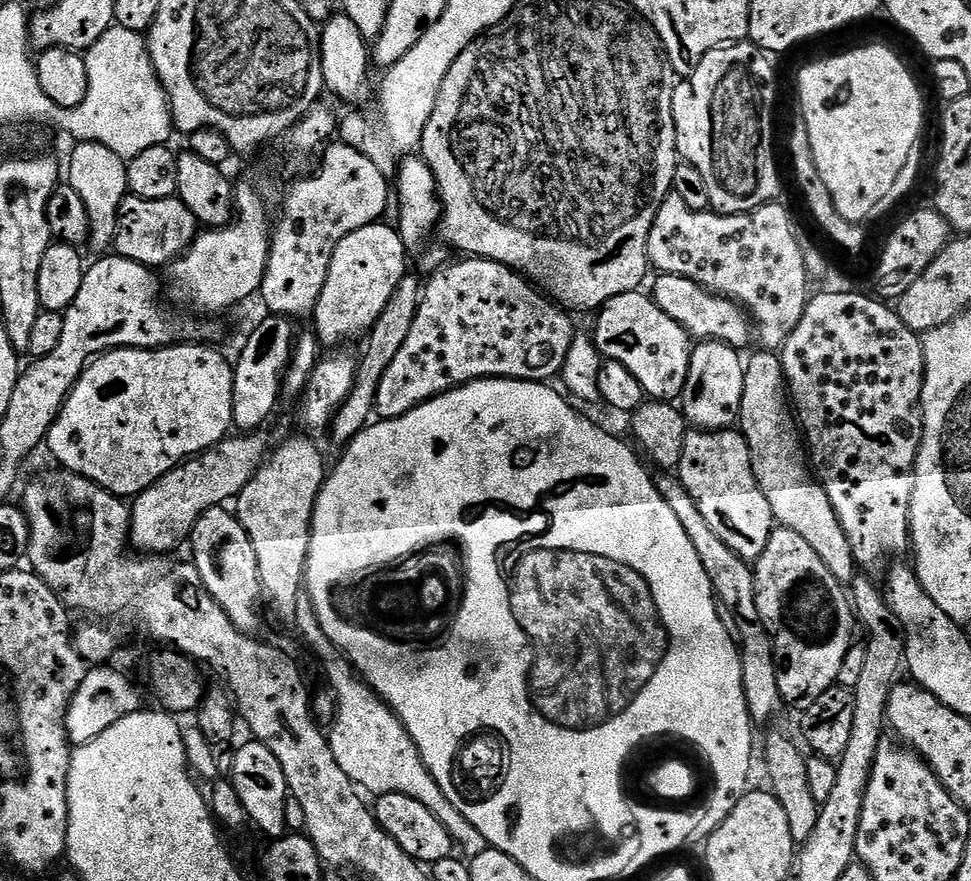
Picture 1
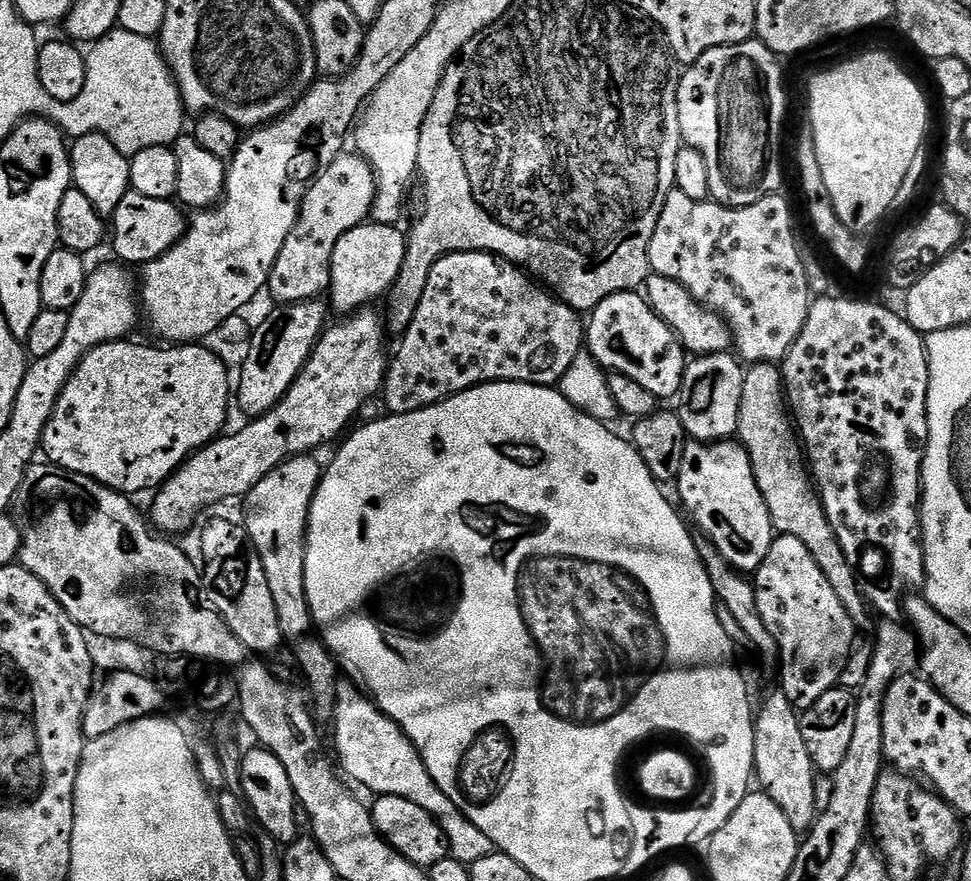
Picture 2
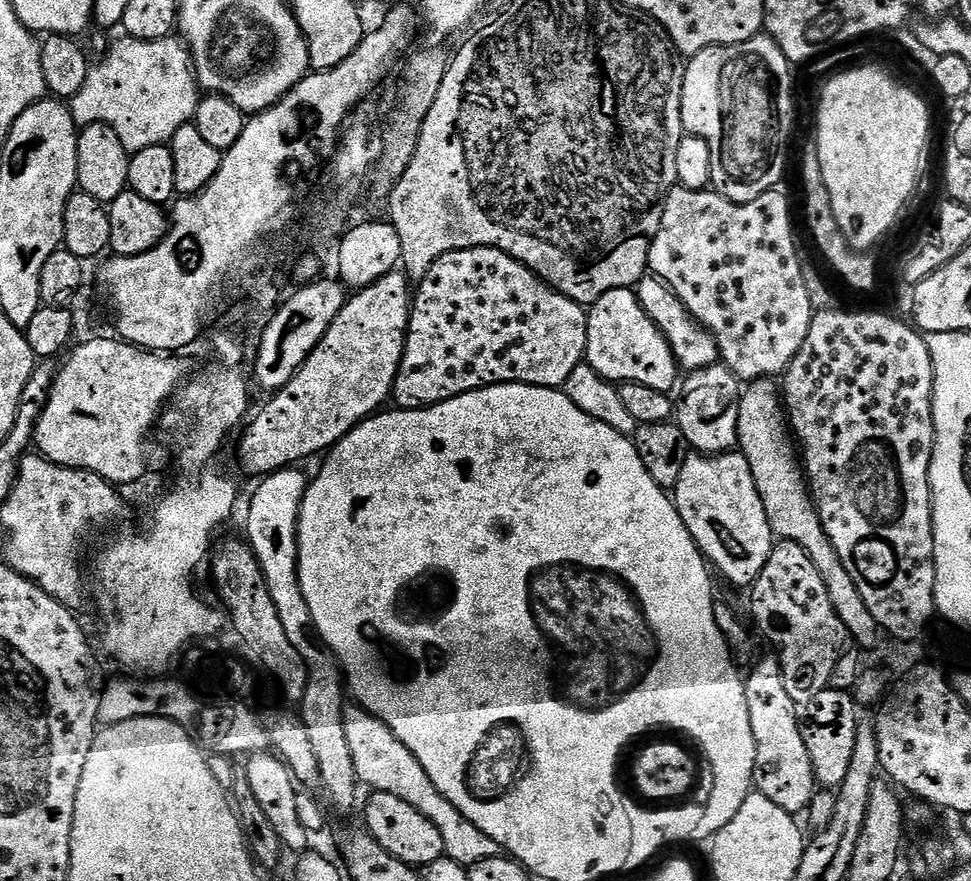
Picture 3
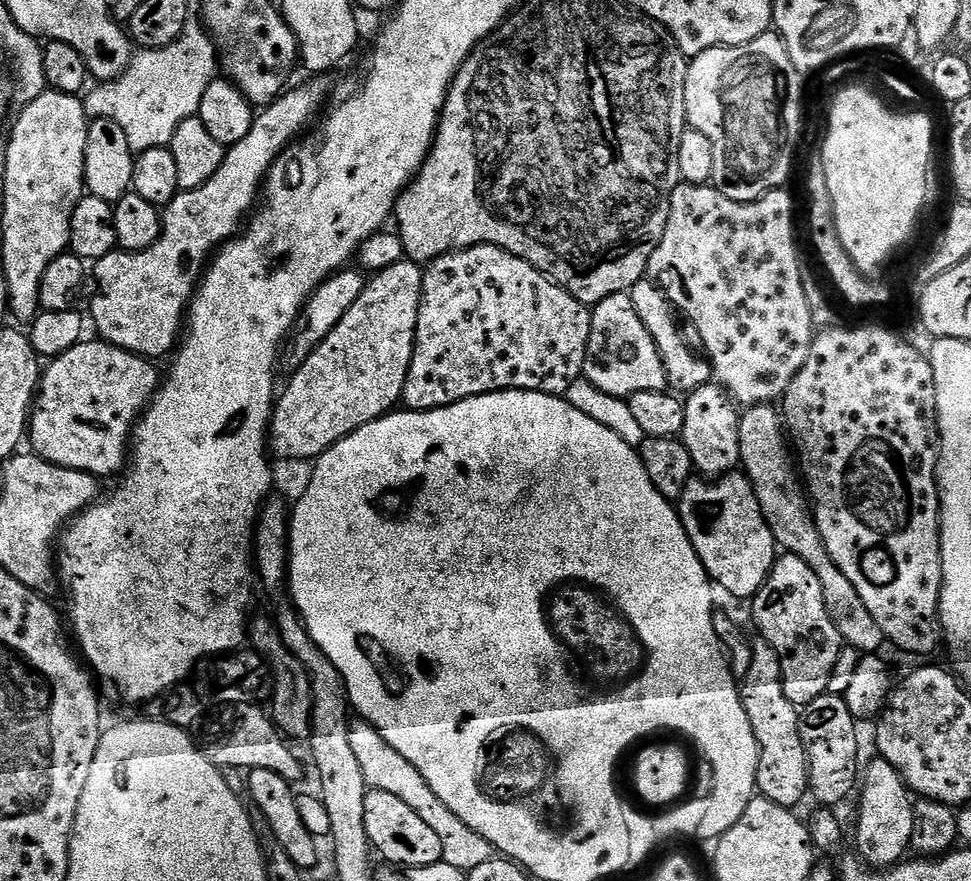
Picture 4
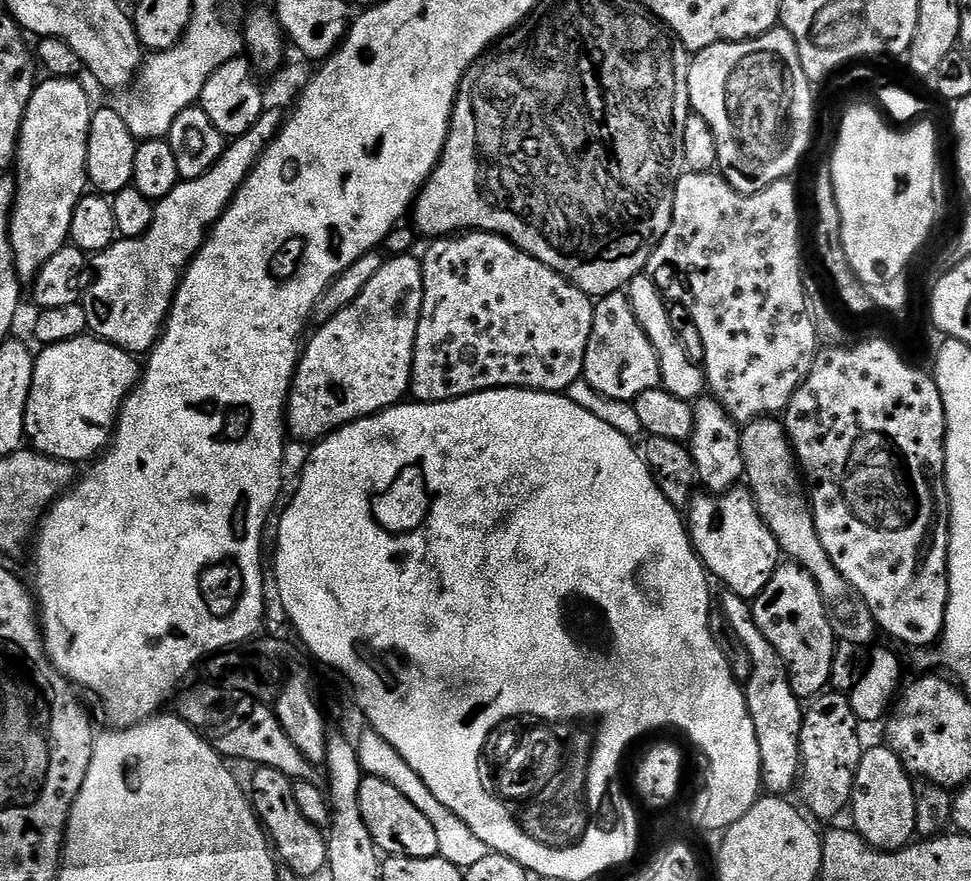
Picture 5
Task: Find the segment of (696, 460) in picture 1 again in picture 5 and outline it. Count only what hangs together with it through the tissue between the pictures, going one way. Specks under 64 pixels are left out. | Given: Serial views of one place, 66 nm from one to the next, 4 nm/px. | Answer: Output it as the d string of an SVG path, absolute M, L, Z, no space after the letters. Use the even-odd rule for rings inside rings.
M737 486L726 492L703 495L693 495L692 502L686 509L686 527L692 537L692 545L696 547L696 555L704 561L705 569L728 587L727 591L731 595L741 596L743 600L751 602L766 586L766 582L770 582L770 578L782 563L778 542L764 525L764 520L756 509L756 501L752 499L751 491L747 487Z

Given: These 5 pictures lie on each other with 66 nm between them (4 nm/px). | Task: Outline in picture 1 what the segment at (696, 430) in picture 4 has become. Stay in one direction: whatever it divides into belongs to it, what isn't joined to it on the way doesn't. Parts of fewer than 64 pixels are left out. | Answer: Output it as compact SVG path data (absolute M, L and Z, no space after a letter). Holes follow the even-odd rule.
M702 340L693 347L690 358L690 370L686 374L686 386L679 396L679 403L685 420L696 430L728 430L739 421L742 415L742 386L744 385L745 361L740 360L741 353L728 344L717 340Z

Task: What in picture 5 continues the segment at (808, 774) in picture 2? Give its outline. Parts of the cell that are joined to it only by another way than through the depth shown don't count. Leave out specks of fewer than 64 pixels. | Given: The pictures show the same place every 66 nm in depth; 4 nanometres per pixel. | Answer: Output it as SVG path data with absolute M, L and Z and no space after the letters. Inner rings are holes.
M725 595L722 611L734 626L734 634L750 654L750 678L743 685L744 697L754 722L754 734L760 751L760 783L771 795L784 796L797 787L800 779L800 727L804 721L801 697L794 694L788 681L788 671L774 646L758 630L751 603L741 596Z

